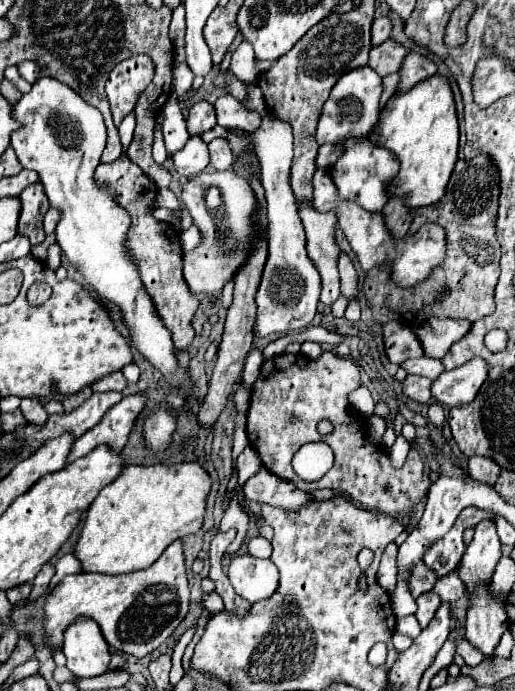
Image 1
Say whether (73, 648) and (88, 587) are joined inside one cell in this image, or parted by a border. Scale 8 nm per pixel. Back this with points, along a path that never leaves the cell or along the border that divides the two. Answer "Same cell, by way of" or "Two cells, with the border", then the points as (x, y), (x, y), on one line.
Two cells, with the border (62, 649), (64, 630), (76, 618), (87, 616), (100, 625), (100, 630), (112, 650)

